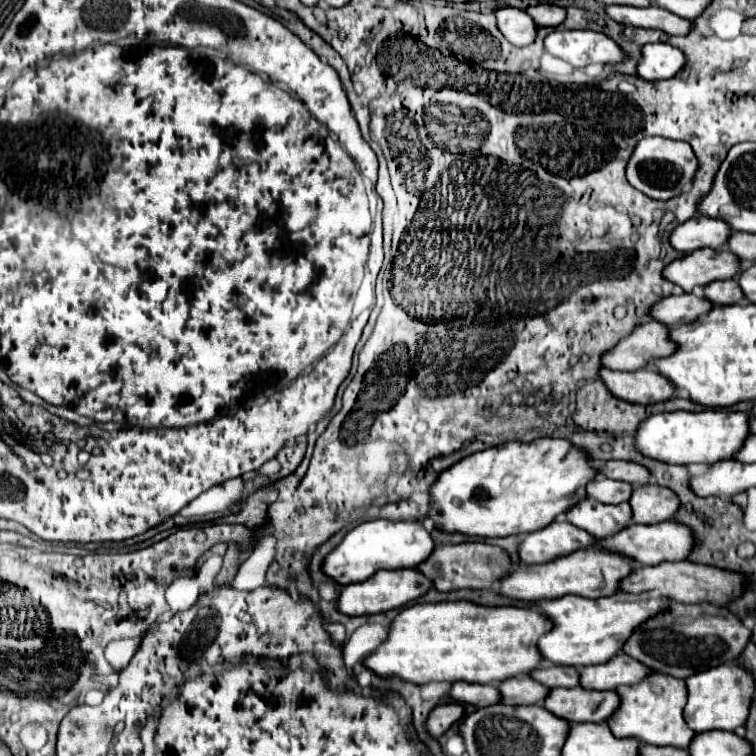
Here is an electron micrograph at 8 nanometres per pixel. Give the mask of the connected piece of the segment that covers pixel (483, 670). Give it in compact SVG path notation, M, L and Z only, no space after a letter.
M444 601L444 603L416 603L402 609L388 627L386 639L364 659L364 667L382 679L398 677L414 685L428 681L466 681L466 683L496 683L506 677L516 677L534 669L540 661L536 649L528 649L528 641L548 629L548 621L540 613L516 607L482 607L468 601Z

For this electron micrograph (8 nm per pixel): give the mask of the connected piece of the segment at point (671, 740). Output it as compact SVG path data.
M650 673L636 685L616 687L620 697L618 709L606 719L614 737L634 737L648 745L672 745L686 749L688 741L694 737L682 719L682 705L686 701L684 681L668 677L664 673Z

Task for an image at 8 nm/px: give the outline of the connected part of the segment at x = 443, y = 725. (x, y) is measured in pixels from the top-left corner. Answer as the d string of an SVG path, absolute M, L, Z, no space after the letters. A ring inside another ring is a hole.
M448 703L448 705L438 705L430 711L426 723L424 723L424 729L428 731L428 735L432 737L440 737L448 731L448 727L458 721L464 713L464 707L462 705L456 705L456 703Z

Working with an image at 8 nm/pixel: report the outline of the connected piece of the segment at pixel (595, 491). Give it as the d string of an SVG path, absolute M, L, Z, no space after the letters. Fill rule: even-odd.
M596 477L586 485L586 493L588 497L600 501L600 503L624 503L628 501L632 487L628 483L620 483L620 481L612 481L612 479L604 479L604 477Z

